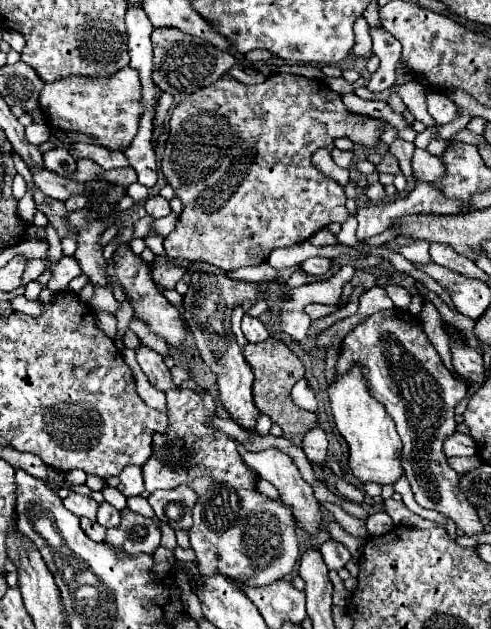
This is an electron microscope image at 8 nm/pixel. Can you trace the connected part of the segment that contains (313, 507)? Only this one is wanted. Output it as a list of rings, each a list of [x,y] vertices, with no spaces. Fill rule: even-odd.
[[[243,444],[237,446],[237,450],[241,452],[241,458],[245,460],[247,466],[255,468],[259,472],[261,478],[265,478],[267,482],[271,482],[277,490],[279,490],[279,500],[281,504],[285,504],[287,508],[291,508],[295,524],[299,528],[303,528],[309,534],[309,540],[317,540],[317,534],[321,530],[321,510],[319,510],[319,502],[313,496],[313,488],[301,478],[297,466],[293,464],[293,460],[279,452],[279,450],[263,450],[263,452],[249,452]]]

